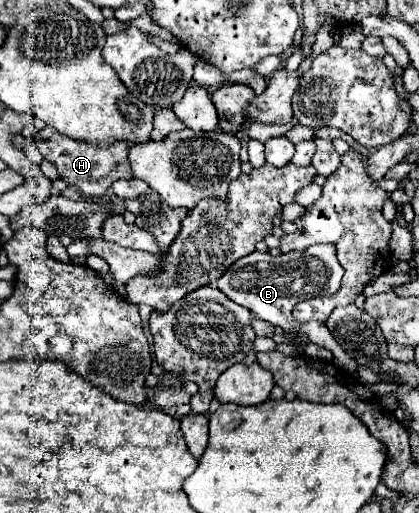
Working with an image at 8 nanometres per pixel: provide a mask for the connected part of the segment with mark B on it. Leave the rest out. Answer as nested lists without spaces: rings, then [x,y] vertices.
[[[311,245],[303,251],[291,251],[291,253],[281,253],[281,255],[271,255],[271,253],[251,253],[247,257],[241,257],[227,269],[223,277],[217,281],[217,289],[223,291],[231,301],[239,303],[241,307],[247,307],[255,317],[269,321],[271,325],[279,325],[281,329],[303,333],[311,337],[311,343],[329,349],[335,349],[335,339],[329,333],[325,323],[319,321],[309,321],[301,323],[291,317],[291,309],[311,297],[321,297],[321,295],[333,295],[343,277],[343,267],[335,259],[335,247],[333,245]]]

